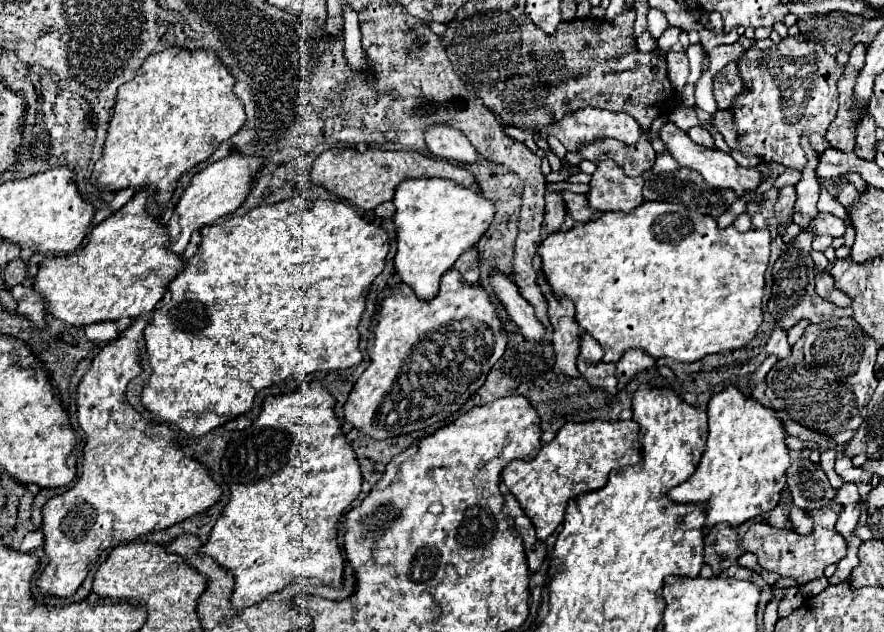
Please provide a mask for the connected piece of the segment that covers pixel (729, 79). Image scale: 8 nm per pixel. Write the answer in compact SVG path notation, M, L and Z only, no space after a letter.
M732 60L728 62L728 66L718 72L714 76L714 100L718 110L728 110L734 102L736 96L740 96L740 92L744 90L742 78L740 78L740 70L738 70L738 62Z

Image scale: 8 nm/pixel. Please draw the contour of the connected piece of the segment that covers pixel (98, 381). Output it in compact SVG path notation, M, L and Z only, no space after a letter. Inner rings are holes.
M134 320L118 340L104 346L92 360L90 370L84 374L78 386L78 422L86 432L82 476L70 490L50 498L42 510L44 550L50 558L50 564L38 578L38 588L52 596L70 598L84 582L88 568L92 568L100 558L100 552L108 550L110 546L114 548L116 544L136 540L142 534L170 528L194 514L208 510L222 496L222 488L212 480L212 472L202 462L184 456L182 448L174 442L174 432L170 426L146 422L142 414L138 414L126 402L128 382L136 378L138 372L142 372L138 362L138 344L146 324L148 320ZM146 430L156 430L156 436L148 436Z

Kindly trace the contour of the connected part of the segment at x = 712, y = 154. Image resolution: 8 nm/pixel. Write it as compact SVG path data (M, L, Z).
M666 122L666 124L664 124L664 128L662 128L662 132L660 132L660 138L664 140L664 144L668 146L668 152L678 160L680 166L692 168L692 170L700 172L700 174L708 180L708 184L712 184L712 186L716 186L716 188L730 188L730 190L734 190L738 196L746 196L746 194L748 194L748 196L752 198L752 202L762 204L762 194L756 192L756 188L758 188L760 182L762 182L762 174L760 174L758 168L744 168L744 166L736 164L736 160L734 160L730 154L726 154L726 152L720 152L720 150L716 150L716 148L704 148L704 146L700 146L700 144L694 144L694 142L688 138L688 134L682 132L678 126L674 126L672 122Z

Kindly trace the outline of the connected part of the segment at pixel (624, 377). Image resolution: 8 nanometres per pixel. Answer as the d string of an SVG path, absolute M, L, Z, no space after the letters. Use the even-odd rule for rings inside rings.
M628 348L624 356L616 364L618 374L618 390L622 390L638 372L650 370L654 366L654 358L640 348Z

